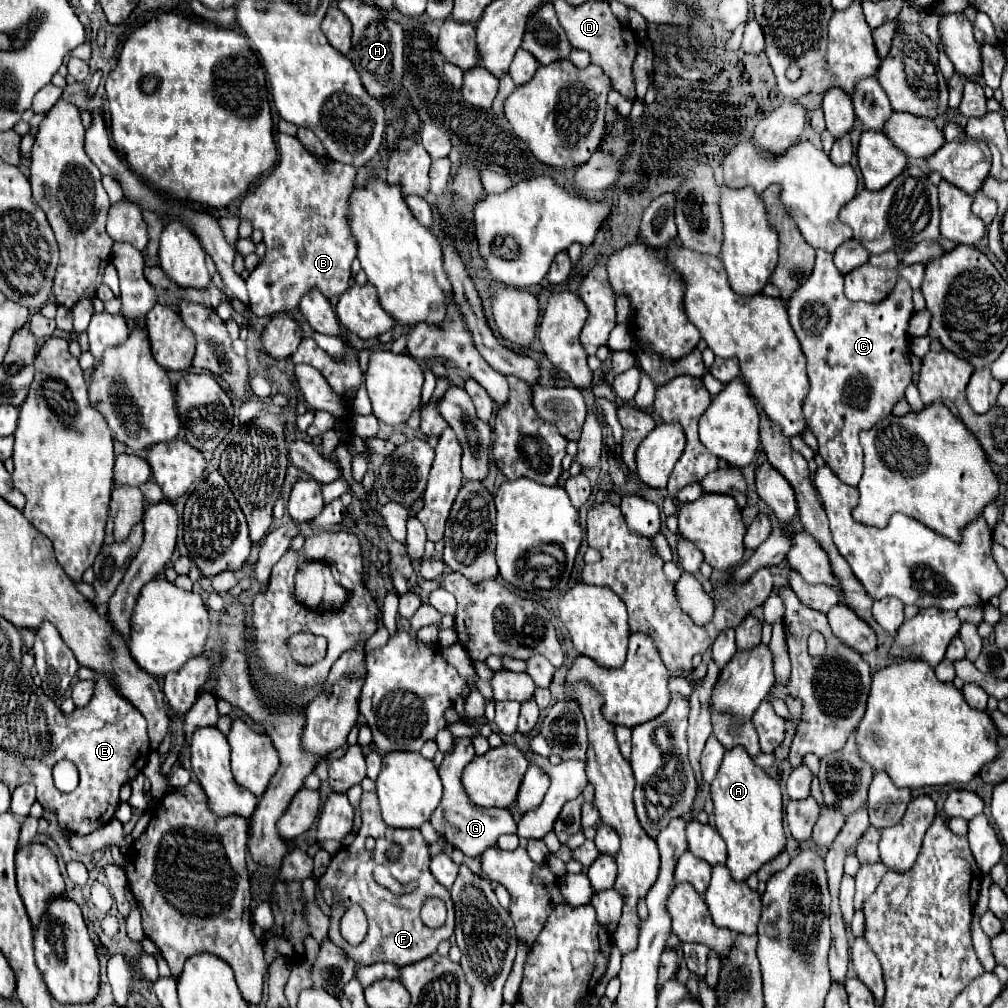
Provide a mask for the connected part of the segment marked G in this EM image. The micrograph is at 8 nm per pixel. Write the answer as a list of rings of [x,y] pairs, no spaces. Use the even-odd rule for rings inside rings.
[[[458,738],[454,752],[444,756],[444,760],[438,768],[440,780],[444,784],[444,796],[442,796],[442,802],[438,804],[436,812],[432,814],[430,822],[446,842],[460,848],[466,856],[480,856],[486,848],[496,846],[498,836],[516,834],[516,822],[508,810],[480,808],[480,806],[472,804],[472,800],[468,798],[468,794],[462,788],[462,770],[466,768],[466,764],[472,758],[474,758],[474,746],[472,746],[470,738]]]

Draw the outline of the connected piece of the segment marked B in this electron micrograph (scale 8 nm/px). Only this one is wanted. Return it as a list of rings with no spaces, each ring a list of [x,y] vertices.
[[[278,134],[278,164],[274,166],[274,170],[268,174],[266,180],[262,180],[248,196],[244,196],[242,204],[240,204],[240,218],[248,218],[252,222],[254,228],[262,230],[264,232],[264,244],[266,244],[266,254],[264,254],[264,260],[260,262],[260,266],[248,276],[246,280],[246,286],[248,286],[248,296],[250,296],[250,310],[256,314],[256,316],[274,316],[282,310],[294,310],[300,302],[300,298],[312,288],[320,288],[320,292],[326,296],[326,298],[332,298],[332,296],[340,296],[344,292],[344,288],[348,288],[348,280],[350,280],[350,266],[352,266],[352,260],[356,258],[356,240],[352,240],[352,232],[348,232],[348,196],[352,194],[352,182],[356,178],[356,168],[350,166],[350,164],[342,164],[342,162],[330,162],[330,166],[322,166],[304,146],[302,142],[296,138],[296,136],[288,136],[288,134]]]

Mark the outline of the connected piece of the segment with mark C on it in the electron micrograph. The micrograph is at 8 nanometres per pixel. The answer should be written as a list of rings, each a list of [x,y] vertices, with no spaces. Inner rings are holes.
[[[816,250],[816,264],[810,278],[790,296],[786,304],[790,324],[802,344],[802,350],[808,358],[808,378],[810,394],[804,402],[804,418],[814,436],[818,438],[820,456],[824,462],[850,486],[858,486],[862,476],[862,446],[860,432],[872,428],[880,418],[890,416],[896,402],[904,398],[904,390],[914,378],[908,346],[908,322],[914,314],[912,306],[912,288],[908,280],[900,278],[892,294],[880,304],[850,302],[844,296],[844,276],[836,270],[832,254]]]

